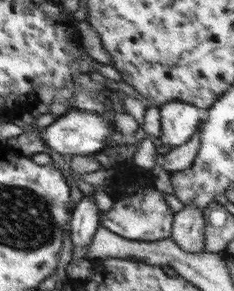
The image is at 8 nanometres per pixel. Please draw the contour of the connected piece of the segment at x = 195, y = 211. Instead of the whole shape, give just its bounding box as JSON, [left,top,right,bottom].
[172,204,205,252]

